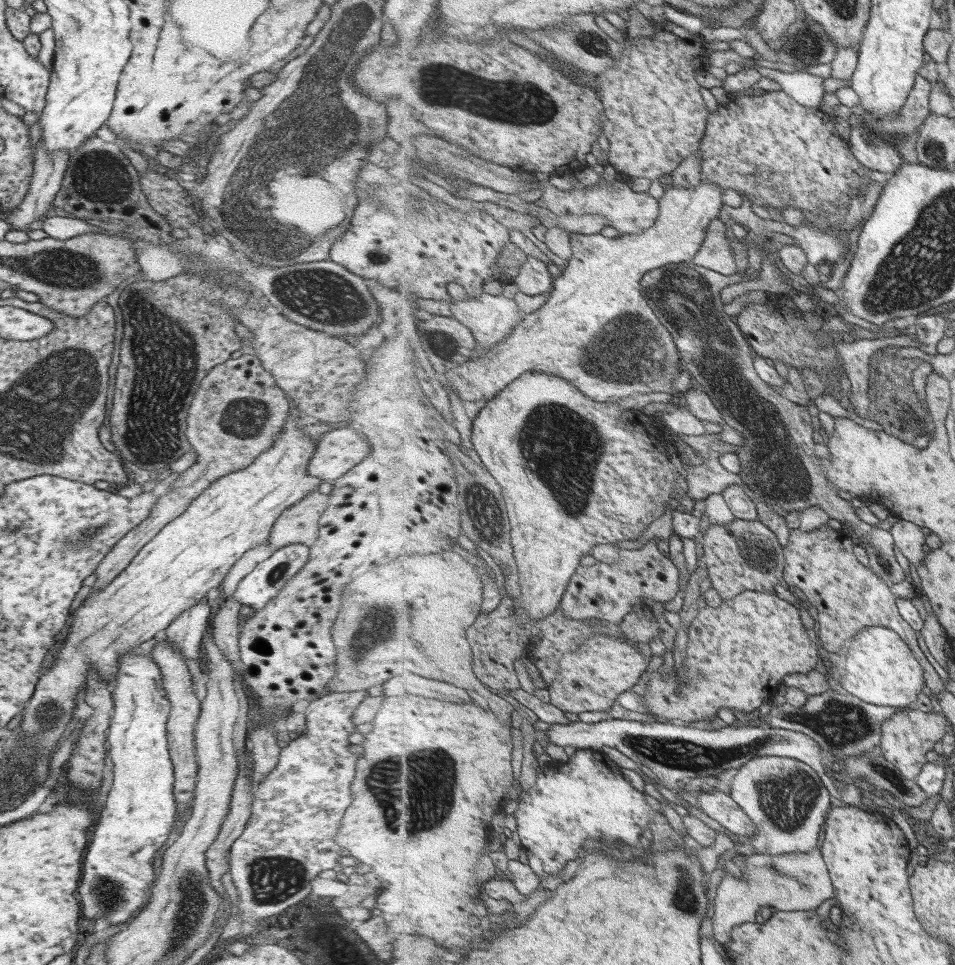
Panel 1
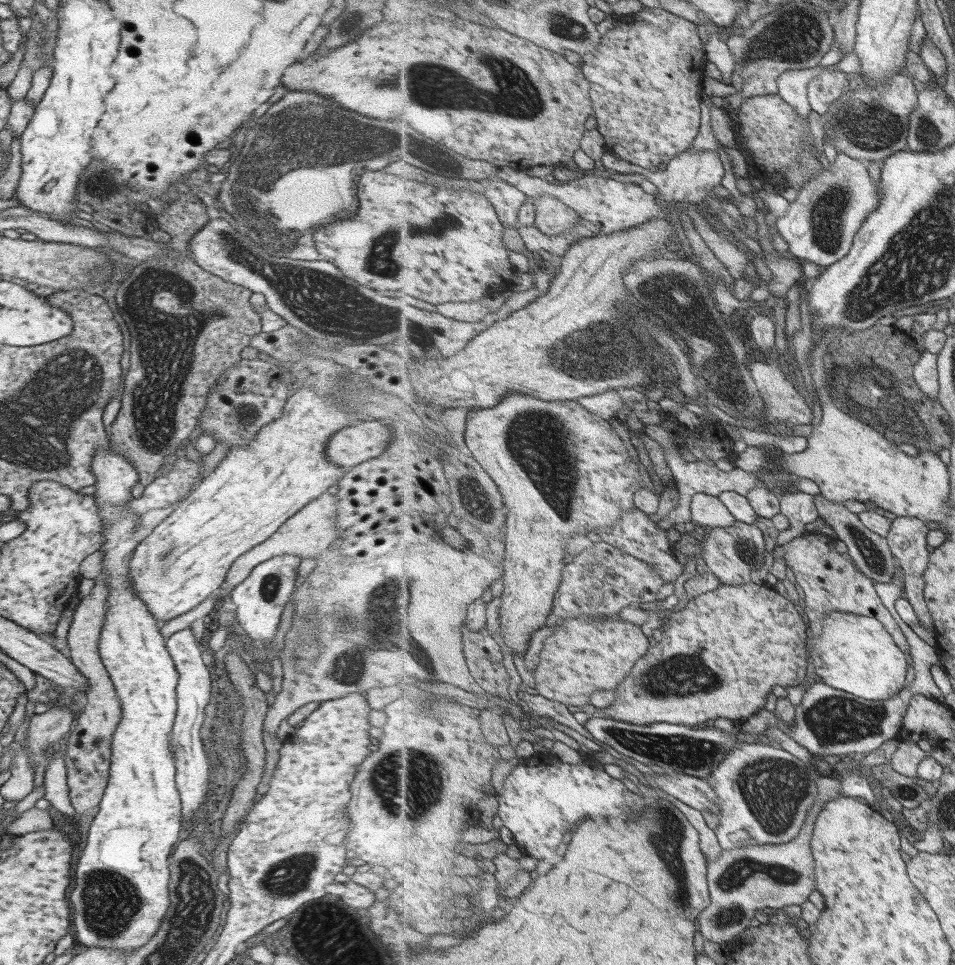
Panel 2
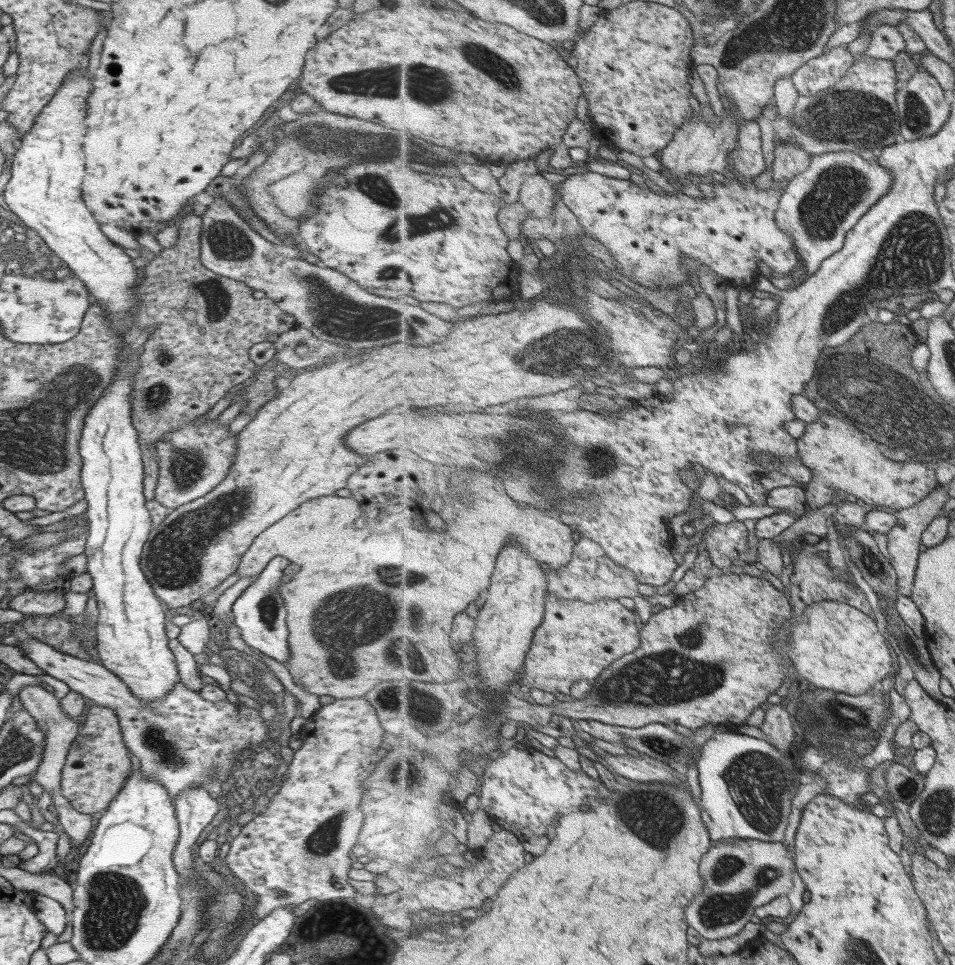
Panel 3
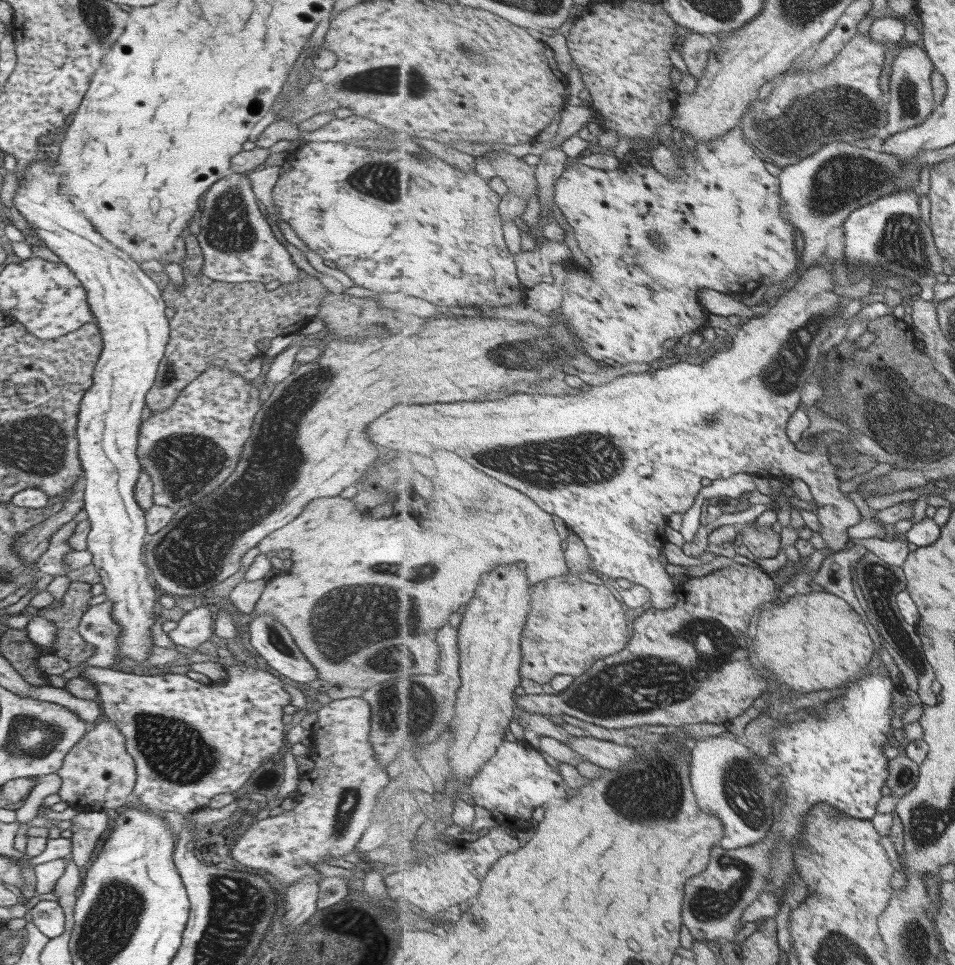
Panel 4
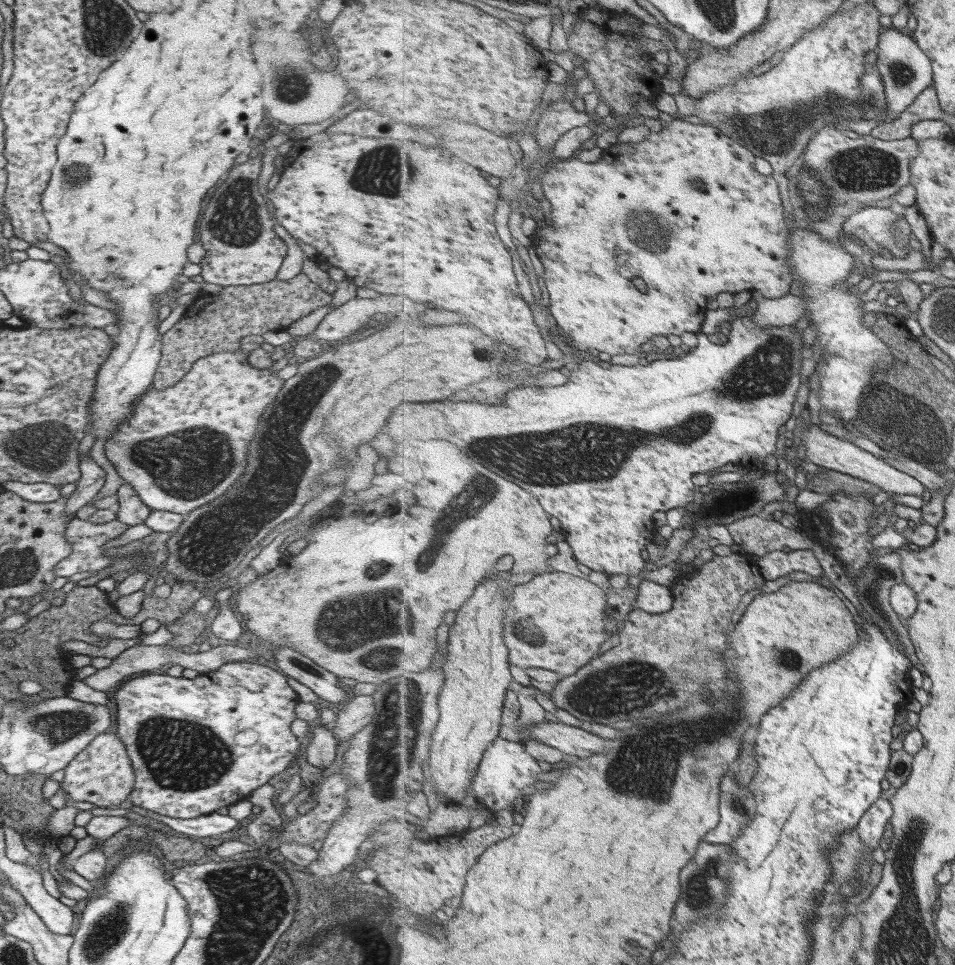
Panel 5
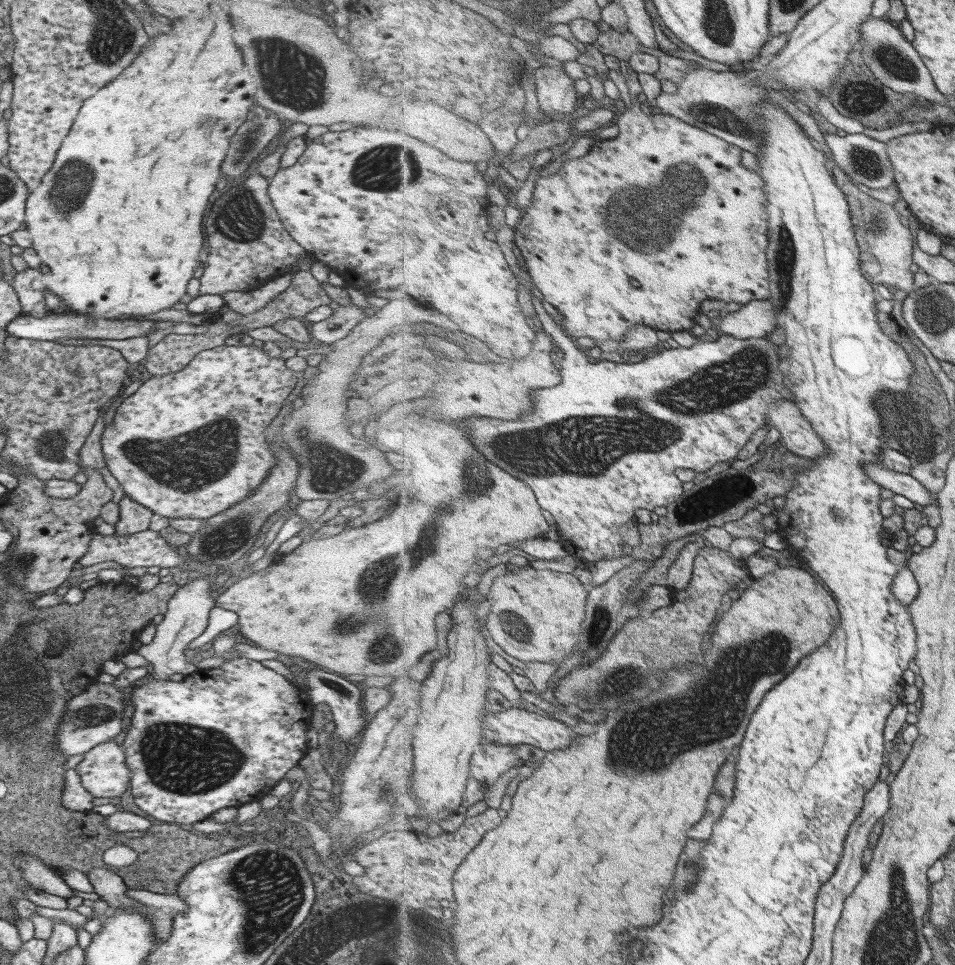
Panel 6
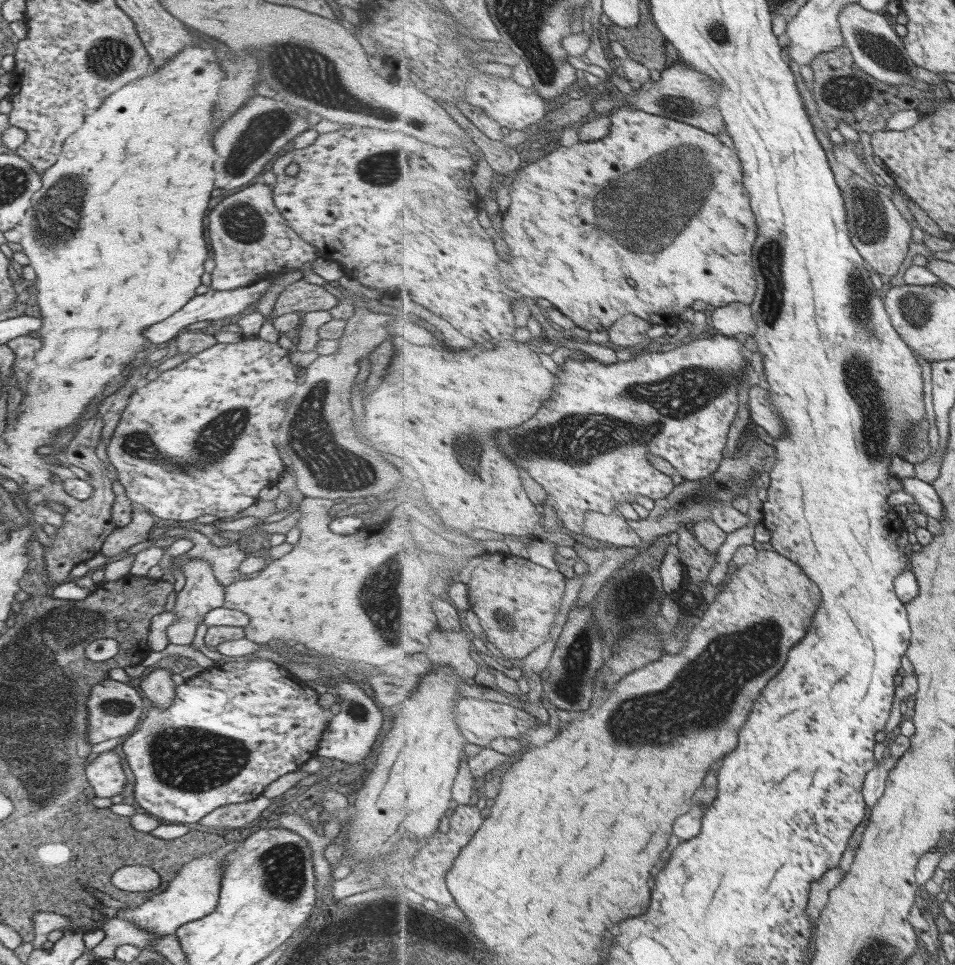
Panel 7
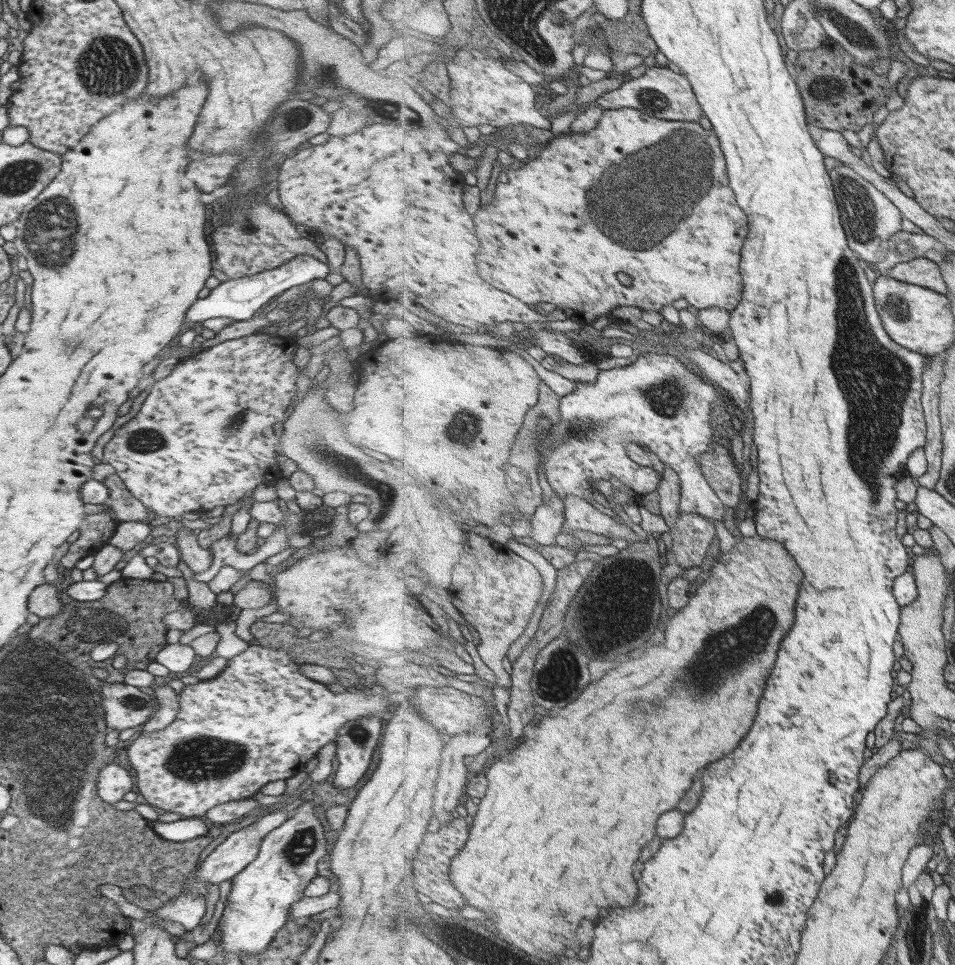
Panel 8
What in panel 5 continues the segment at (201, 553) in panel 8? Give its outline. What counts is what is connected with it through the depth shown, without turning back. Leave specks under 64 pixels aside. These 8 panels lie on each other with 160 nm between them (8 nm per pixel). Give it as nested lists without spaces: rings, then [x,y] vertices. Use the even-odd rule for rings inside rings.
[[[193,608],[188,609],[181,618],[173,621],[170,626],[166,626],[167,632],[171,632],[174,638],[163,646],[171,648],[171,650],[181,650],[182,647],[189,646],[198,640],[197,636],[202,633],[204,626],[205,616],[201,617],[199,613],[193,611]]]

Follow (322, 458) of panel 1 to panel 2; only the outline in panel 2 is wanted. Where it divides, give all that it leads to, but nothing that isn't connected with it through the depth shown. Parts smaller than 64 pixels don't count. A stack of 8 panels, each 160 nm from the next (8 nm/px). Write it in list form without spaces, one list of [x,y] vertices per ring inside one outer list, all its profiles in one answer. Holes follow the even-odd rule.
[[[375,420],[347,426],[335,432],[326,442],[324,458],[336,466],[348,469],[393,448],[393,435],[393,429]]]

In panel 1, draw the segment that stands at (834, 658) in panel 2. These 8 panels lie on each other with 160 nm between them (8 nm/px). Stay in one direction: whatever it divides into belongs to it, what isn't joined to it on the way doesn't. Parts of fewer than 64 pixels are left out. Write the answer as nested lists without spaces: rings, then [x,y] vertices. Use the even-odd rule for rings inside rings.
[[[867,627],[863,628],[863,630],[859,631],[856,636],[853,636],[851,644],[847,649],[845,655],[845,673],[837,675],[834,671],[834,675],[836,678],[839,678],[839,682],[841,684],[842,691],[847,691],[855,696],[858,696],[861,700],[868,702],[869,704],[874,704],[877,706],[893,706],[897,708],[911,708],[914,707],[914,702],[919,700],[919,694],[923,692],[923,688],[925,688],[925,669],[923,668],[922,664],[919,664],[919,660],[915,658],[914,652],[911,652],[911,648],[909,648],[909,644],[907,644],[906,640],[903,640],[903,637],[895,630],[891,630],[889,628],[884,627]]]

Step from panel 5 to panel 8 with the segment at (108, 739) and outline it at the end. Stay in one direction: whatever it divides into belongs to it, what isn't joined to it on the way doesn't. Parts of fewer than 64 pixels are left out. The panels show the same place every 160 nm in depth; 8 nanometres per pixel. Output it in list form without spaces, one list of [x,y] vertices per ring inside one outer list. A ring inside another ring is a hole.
[[[111,762],[98,770],[95,785],[95,794],[107,804],[112,805],[121,800],[125,792],[129,792],[131,778],[125,769]]]

